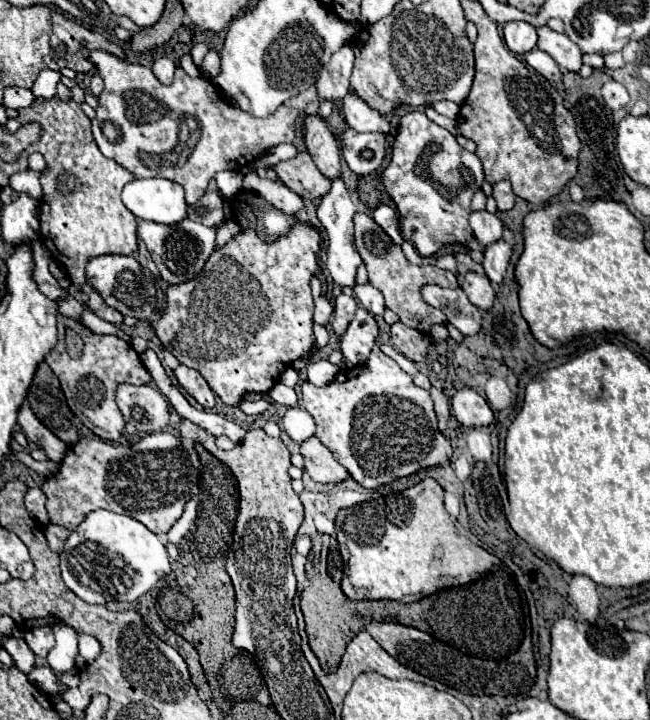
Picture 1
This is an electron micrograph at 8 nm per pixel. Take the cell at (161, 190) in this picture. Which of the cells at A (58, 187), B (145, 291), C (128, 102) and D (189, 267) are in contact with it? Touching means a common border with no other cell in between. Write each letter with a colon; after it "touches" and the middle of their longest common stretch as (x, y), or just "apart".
A: touches (124, 204)
B: apart
C: touches (167, 179)
D: touches (162, 223)

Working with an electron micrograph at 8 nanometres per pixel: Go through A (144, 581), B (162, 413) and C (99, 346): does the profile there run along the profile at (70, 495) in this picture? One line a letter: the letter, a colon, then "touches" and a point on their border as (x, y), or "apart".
A: touches (121, 514)
B: touches (153, 433)
C: touches (107, 439)

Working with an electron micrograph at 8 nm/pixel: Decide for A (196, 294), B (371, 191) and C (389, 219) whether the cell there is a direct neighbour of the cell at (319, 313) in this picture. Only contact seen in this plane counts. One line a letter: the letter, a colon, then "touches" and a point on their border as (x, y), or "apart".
A: touches (312, 299)
B: apart
C: apart

